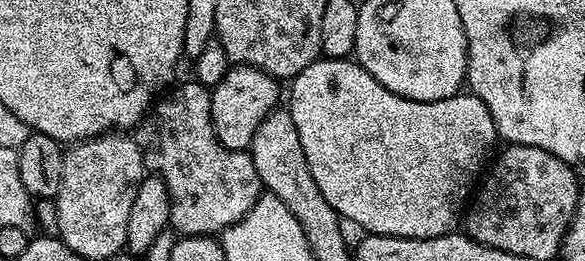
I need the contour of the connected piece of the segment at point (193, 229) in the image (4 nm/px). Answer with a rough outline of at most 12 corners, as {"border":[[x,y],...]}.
{"border":[[197,81],[136,131],[170,227],[217,236],[264,194],[251,152],[228,149]]}

